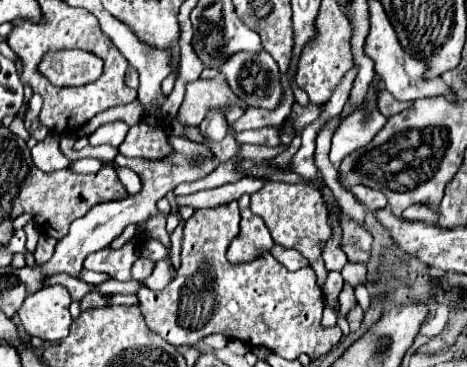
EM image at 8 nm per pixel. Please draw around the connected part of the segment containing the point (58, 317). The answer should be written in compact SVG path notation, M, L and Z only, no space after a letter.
M48 286L48 288L42 288L42 290L30 294L24 300L24 304L20 306L18 316L22 320L24 330L30 336L38 336L46 342L58 342L68 334L68 328L72 324L72 316L70 316L70 310L68 310L70 302L72 302L72 298L70 298L70 294L64 286Z

